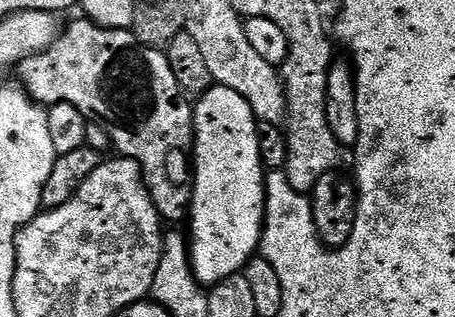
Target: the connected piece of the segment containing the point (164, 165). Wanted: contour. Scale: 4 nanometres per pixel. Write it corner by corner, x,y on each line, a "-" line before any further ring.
79,16
74,23
67,25
63,29
62,35
53,42
48,49
39,54
33,54
30,58
26,58
18,63
16,67
18,73
17,81
21,83
27,94
34,99
35,102
49,108
67,102
72,104
72,108
76,108
83,114
91,123
98,123
103,126
108,136
110,137
110,145
123,158
130,158
138,163
138,167
142,170
142,180
146,184
146,191
150,193
151,200
154,201
154,207
158,210
159,215
167,223
178,222
187,217
190,208
190,185
192,182
192,158
188,151
192,146
192,110
189,105
185,106
184,95
182,89
176,84
176,76
172,76
172,68
168,64
165,53
161,49
142,46
140,40
136,38
130,28
125,30
107,30
105,26
100,26
96,22
91,22
85,16

